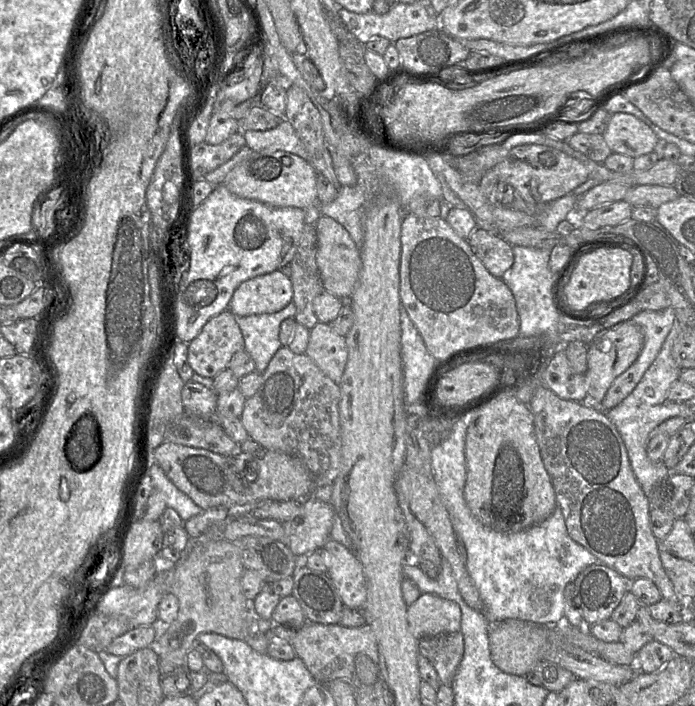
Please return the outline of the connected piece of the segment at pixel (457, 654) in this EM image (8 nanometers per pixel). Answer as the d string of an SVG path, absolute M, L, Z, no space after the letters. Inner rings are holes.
M460 631L419 639L420 655L426 657L435 668L441 684L451 685L464 654L464 638Z

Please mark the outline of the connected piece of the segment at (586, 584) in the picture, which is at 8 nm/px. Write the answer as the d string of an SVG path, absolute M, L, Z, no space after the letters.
M590 565L573 582L576 594L574 603L579 608L585 625L610 619L612 612L627 591L627 578L605 565Z

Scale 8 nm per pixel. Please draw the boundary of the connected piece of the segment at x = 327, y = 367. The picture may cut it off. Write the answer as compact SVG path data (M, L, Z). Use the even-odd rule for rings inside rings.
M318 321L310 330L305 354L326 376L339 384L348 357L345 336L334 332L330 324Z

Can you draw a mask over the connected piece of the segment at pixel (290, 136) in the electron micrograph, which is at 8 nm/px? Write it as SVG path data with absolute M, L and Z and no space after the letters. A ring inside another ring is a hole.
M282 119L273 129L243 132L246 146L253 151L281 150L308 160L308 153L292 125Z

